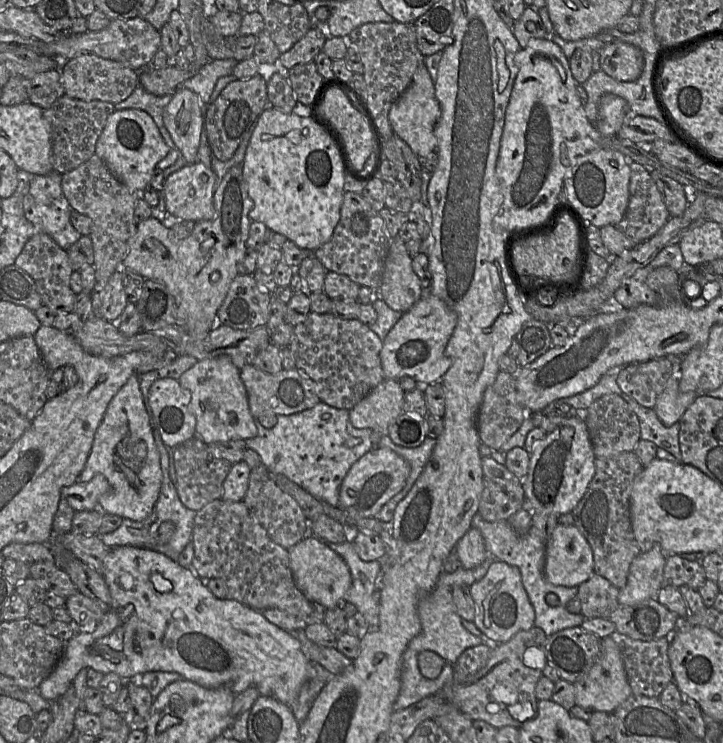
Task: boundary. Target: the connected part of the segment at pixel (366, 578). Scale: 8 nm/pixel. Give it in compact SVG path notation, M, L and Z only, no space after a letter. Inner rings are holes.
M352 539L337 544L325 543L339 554L349 567L352 583L344 597L345 601L356 606L368 627L377 626L383 573L382 561L363 561L357 554Z

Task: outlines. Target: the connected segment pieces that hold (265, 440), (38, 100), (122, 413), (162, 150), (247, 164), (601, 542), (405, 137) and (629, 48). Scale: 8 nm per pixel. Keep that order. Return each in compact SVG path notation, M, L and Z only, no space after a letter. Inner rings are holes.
M322 401L314 407L296 414L278 415L277 423L272 428L263 427L256 418L255 424L258 434L254 438L245 440L247 448L260 455L263 464L271 473L286 476L315 498L334 507L340 506L341 484L353 464L374 448L371 442L373 430L354 427L349 419L349 410L329 406Z
M59 69L37 74L31 79L28 103L32 103L42 110L51 107L56 100L65 95L61 84Z
M132 375L110 402L93 440L92 448L78 482L89 481L97 474L104 475L110 490L100 497L98 509L104 514L142 521L152 512L161 491L160 457L151 427L156 427L151 411L147 412L140 377Z
M139 109L116 110L107 119L96 143L95 155L101 158L111 173L138 197L149 187L155 167L169 152L152 117Z
M301 103L291 113L268 105L257 118L241 165L253 201L249 212L251 221L262 222L269 230L284 235L299 247L315 251L331 239L339 222L346 175L340 152L305 111L305 105Z
M633 451L596 458L595 474L584 496L571 512L574 525L592 548L594 573L606 578L618 589L625 586L630 565L641 553L632 530L630 499L634 480L643 469L644 465Z
M423 63L415 71L409 87L390 108L389 121L393 133L401 138L418 157L427 156L430 152L436 151L435 127L440 114L441 109L435 97L434 83Z
M616 42L600 54L600 69L618 81L636 81L644 69L642 51L631 44Z

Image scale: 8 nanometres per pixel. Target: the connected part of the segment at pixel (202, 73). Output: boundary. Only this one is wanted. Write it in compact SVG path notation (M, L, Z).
M235 59L211 60L198 73L185 80L179 88L188 88L193 91L205 107L211 102L211 96L218 80L221 77L232 75L237 63Z

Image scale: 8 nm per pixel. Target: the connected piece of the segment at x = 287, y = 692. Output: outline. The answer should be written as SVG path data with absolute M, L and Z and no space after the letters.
M131 545L111 548L109 554L104 560L102 576L111 594L111 605L93 631L83 632L77 630L74 636L65 643L65 648L59 661L51 673L36 689L46 700L52 702L59 696L63 695L72 685L72 682L78 672L81 669L88 668L93 668L104 675L108 673L115 673L126 682L137 681L139 680L139 676L147 672L174 672L180 674L184 679L203 687L228 687L235 695L245 691L249 687L254 687L258 690L260 695L272 697L288 706L295 701L300 688L307 681L308 666L311 661L306 657L300 642L295 637L293 637L288 631L268 621L261 612L234 599L217 598L207 587L205 580L197 576L191 568L181 566L177 561L172 560L163 553L149 548Z

